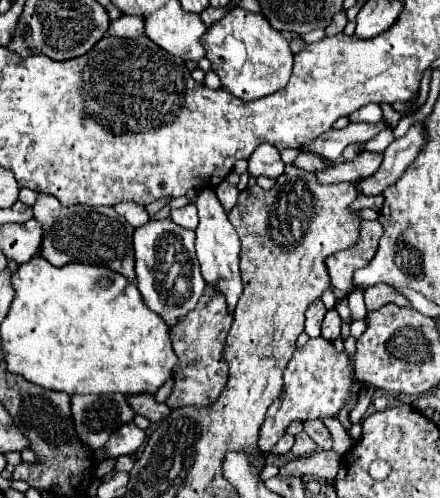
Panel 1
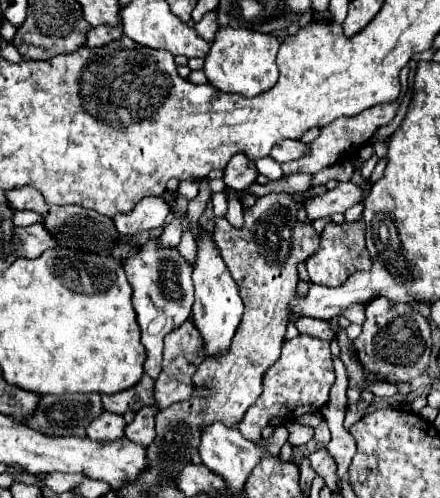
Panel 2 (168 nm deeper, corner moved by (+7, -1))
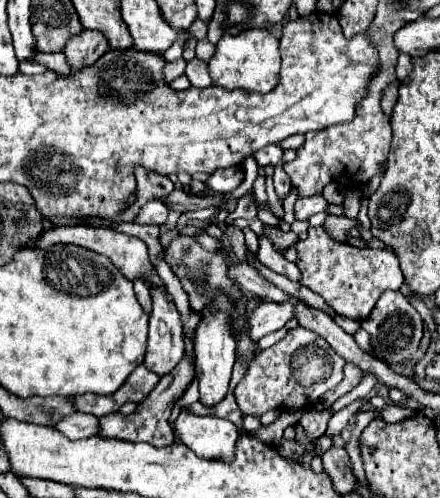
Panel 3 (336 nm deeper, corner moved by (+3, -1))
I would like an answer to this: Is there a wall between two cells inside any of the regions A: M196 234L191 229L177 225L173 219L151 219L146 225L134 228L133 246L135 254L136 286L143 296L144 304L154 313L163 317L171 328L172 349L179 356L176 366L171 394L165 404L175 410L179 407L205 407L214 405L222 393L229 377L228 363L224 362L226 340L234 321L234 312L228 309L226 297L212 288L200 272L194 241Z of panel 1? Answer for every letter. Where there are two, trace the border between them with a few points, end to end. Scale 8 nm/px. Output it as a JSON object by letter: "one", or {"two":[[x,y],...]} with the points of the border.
{"A":{"two":[[206,284],[194,308],[181,316],[172,326]]}}

